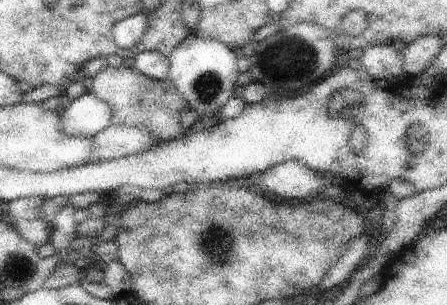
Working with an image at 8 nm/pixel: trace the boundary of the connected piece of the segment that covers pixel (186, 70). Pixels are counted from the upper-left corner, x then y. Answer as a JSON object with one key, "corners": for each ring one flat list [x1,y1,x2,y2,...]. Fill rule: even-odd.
{"corners":[[190,34,169,56,169,78,173,81,179,94,189,104,189,109,199,112,201,116,217,116,219,110,226,106,234,96,238,86,240,71,237,67,237,56,228,44,222,40,199,38]]}

